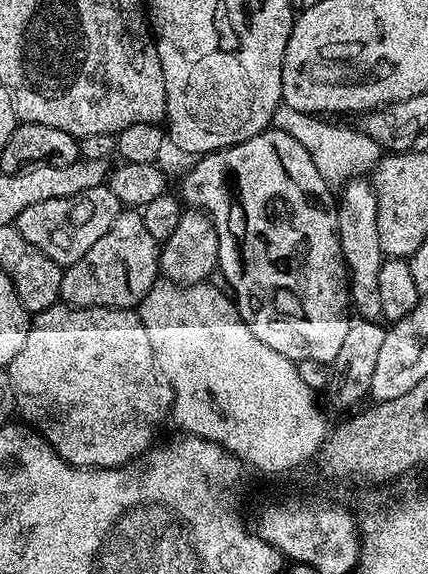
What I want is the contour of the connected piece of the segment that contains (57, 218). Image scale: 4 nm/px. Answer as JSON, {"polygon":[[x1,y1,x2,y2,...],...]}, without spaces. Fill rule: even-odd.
{"polygon":[[105,184,97,188,89,188,89,192,81,192,77,196,65,196,61,200,45,200,41,204,32,204,25,208,21,216,17,216,16,228,36,248,41,248,45,256,49,256,58,266,64,268,77,264,113,228,113,220,117,220,120,212,117,196]]}

